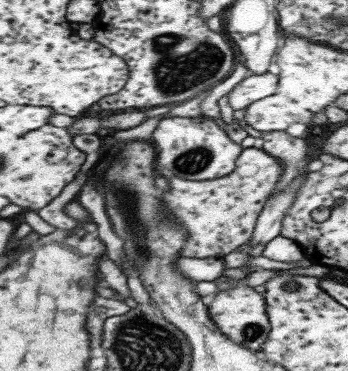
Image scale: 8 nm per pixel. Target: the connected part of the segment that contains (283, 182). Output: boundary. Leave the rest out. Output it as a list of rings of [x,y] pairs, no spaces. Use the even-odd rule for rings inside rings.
[[[271,131],[262,134],[263,144],[261,150],[267,154],[279,158],[281,164],[281,175],[273,187],[270,196],[281,192],[283,188],[289,186],[289,182],[297,176],[297,168],[301,168],[305,160],[306,143],[302,137],[294,138],[284,131]]]

